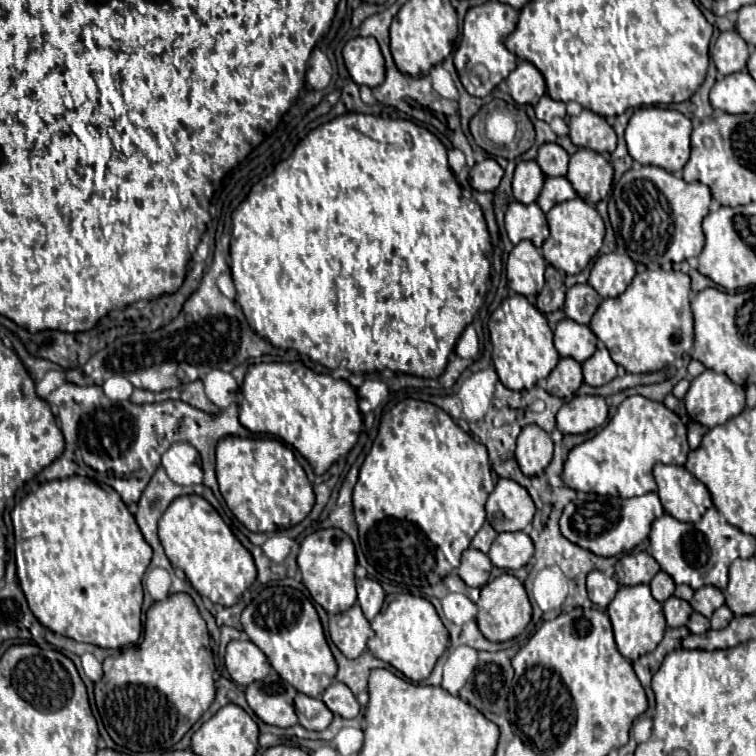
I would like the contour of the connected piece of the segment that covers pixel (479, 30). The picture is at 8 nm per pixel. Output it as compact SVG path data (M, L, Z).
M487 1L483 5L471 7L465 15L465 41L461 35L461 43L453 55L455 69L459 73L459 79L469 95L473 97L487 97L497 83L501 83L515 67L517 57L507 51L503 39L515 29L519 19L519 13L501 1Z

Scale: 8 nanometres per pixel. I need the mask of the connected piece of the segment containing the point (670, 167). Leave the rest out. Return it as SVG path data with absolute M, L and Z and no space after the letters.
M641 107L625 127L625 141L631 157L641 165L659 165L669 173L679 173L689 159L691 119L669 107Z

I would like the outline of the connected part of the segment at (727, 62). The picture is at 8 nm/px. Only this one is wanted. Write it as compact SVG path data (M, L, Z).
M723 31L713 47L713 61L721 75L731 75L737 71L743 71L747 65L747 43L739 37L739 33Z

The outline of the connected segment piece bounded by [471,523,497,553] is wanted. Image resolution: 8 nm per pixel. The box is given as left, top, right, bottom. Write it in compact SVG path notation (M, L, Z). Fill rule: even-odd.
M485 523L485 525L477 531L477 535L473 537L471 545L473 545L475 549L479 549L479 551L483 551L483 553L487 553L487 551L489 551L489 547L491 547L491 543L495 541L495 537L497 537L495 529L493 529L489 523Z

